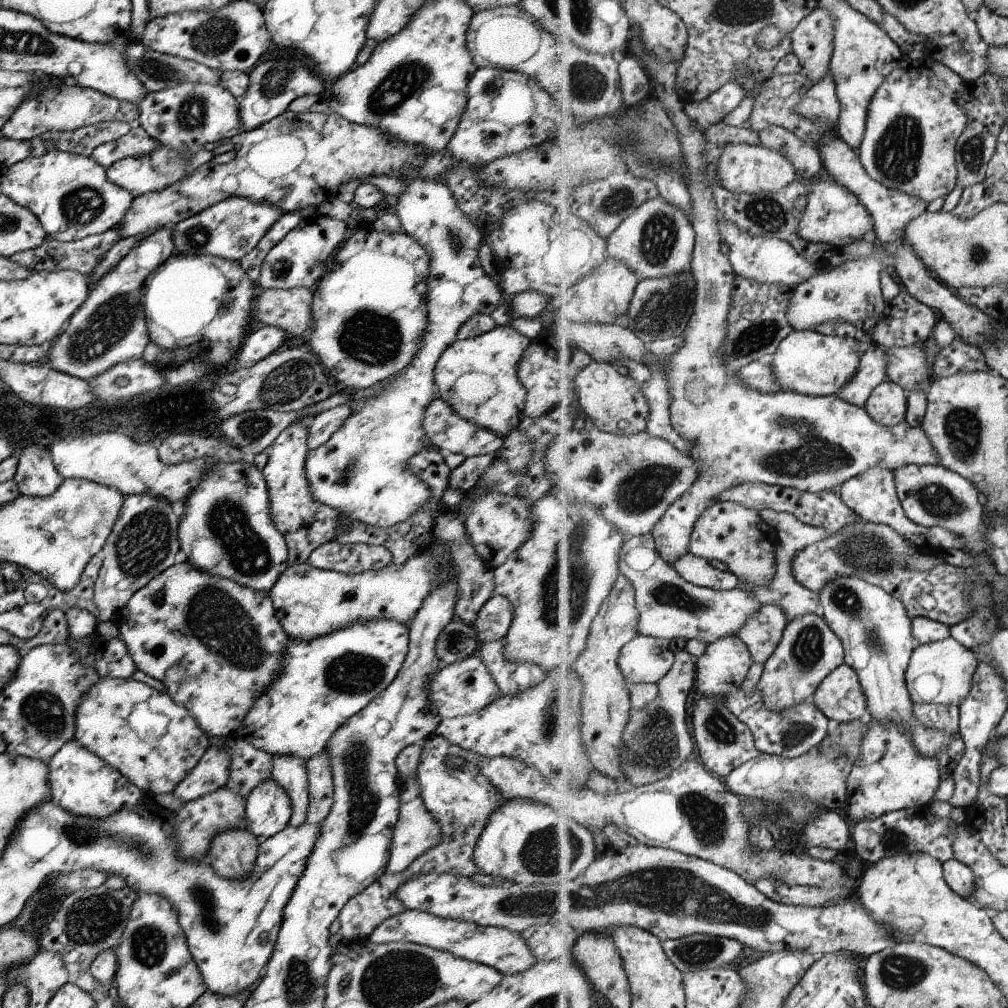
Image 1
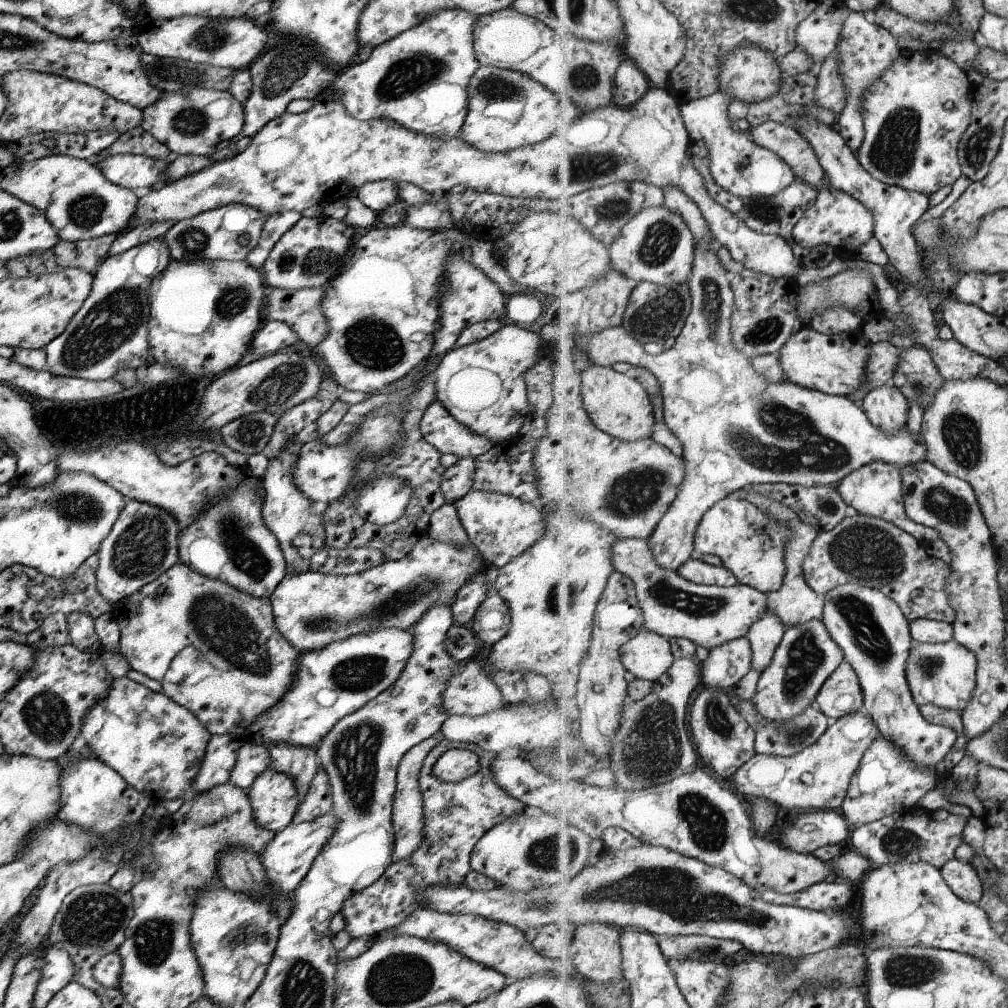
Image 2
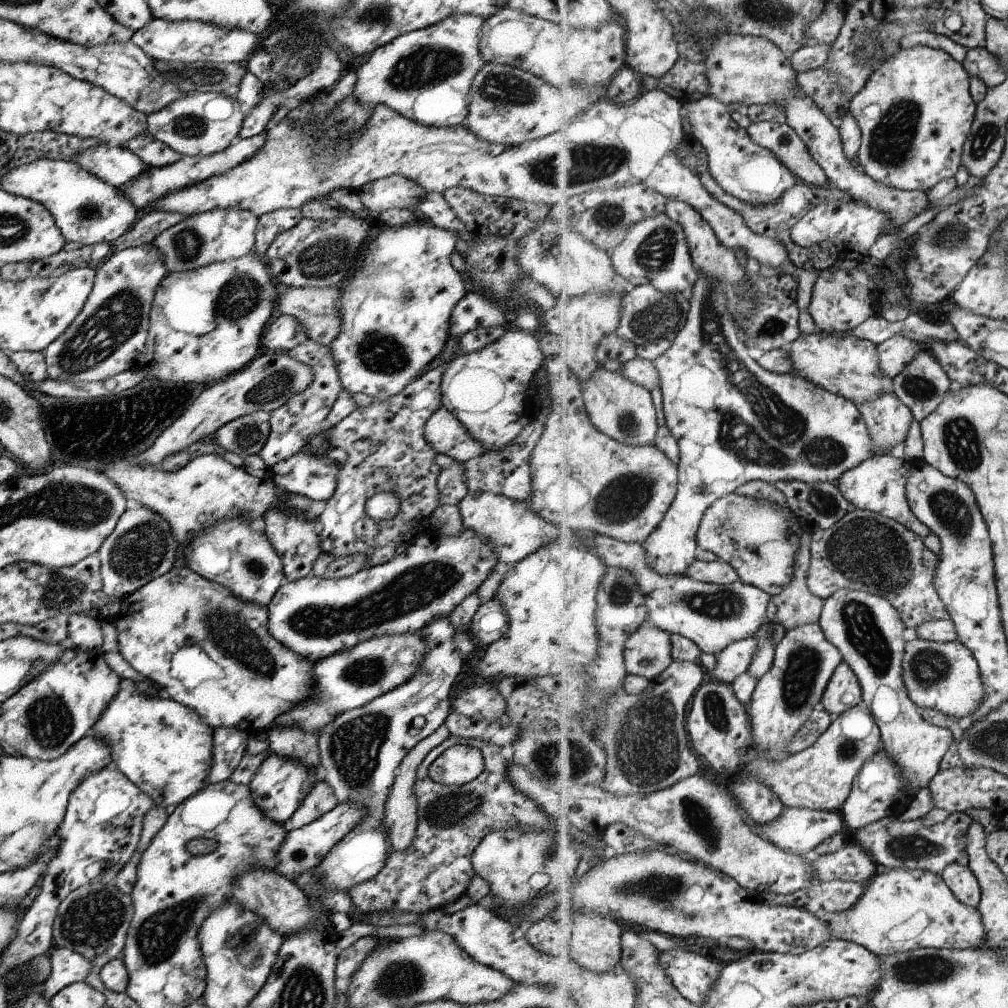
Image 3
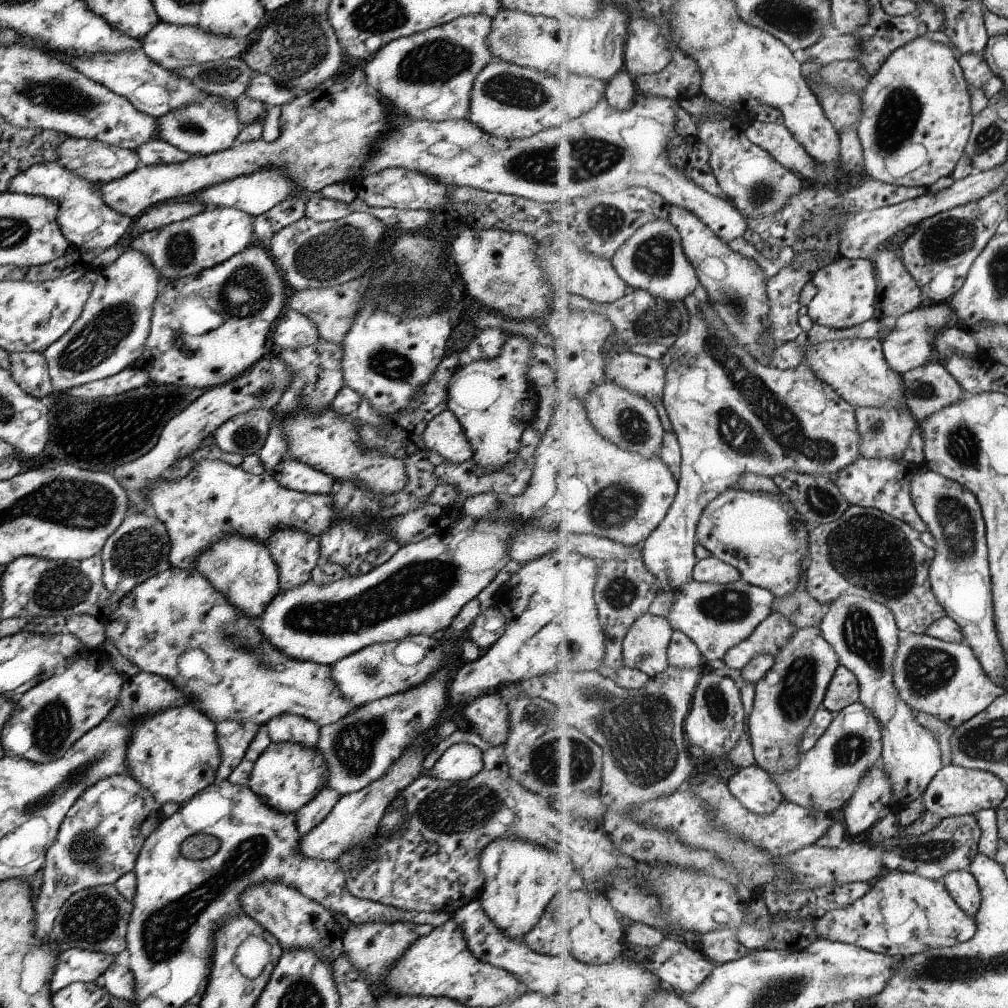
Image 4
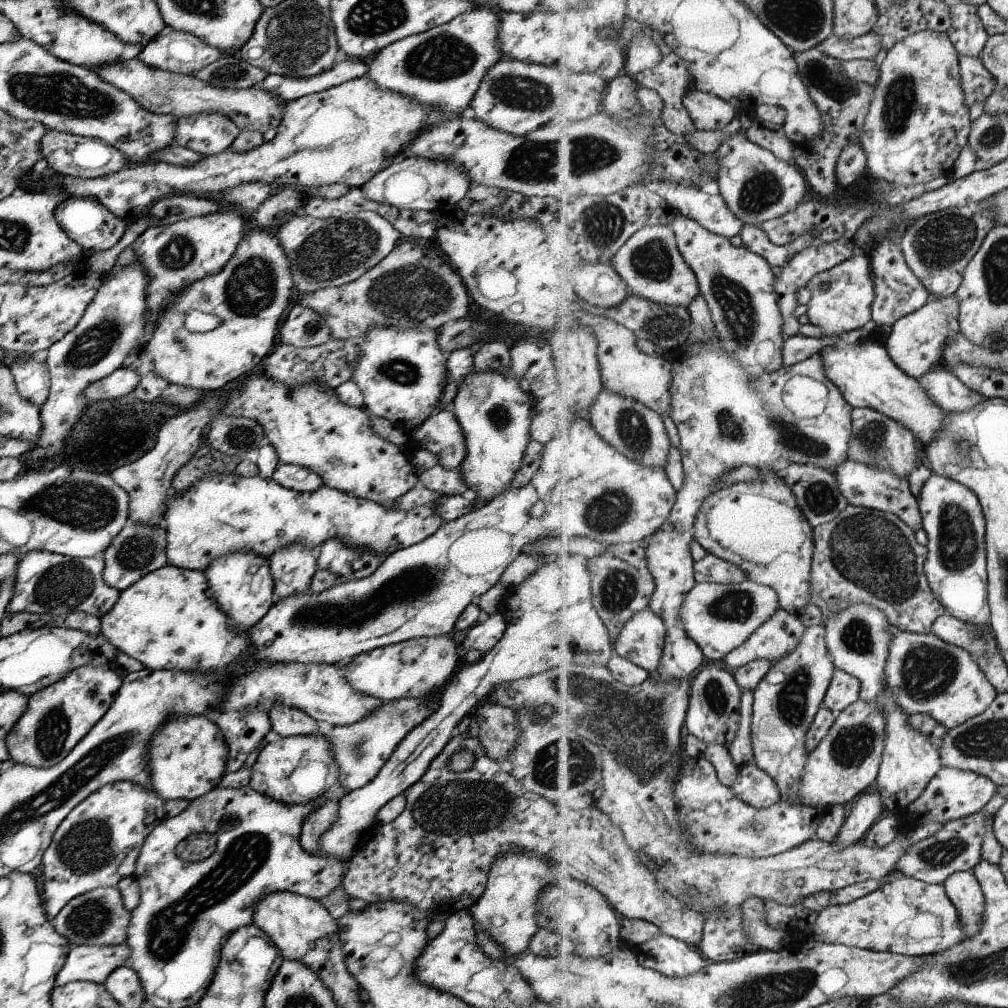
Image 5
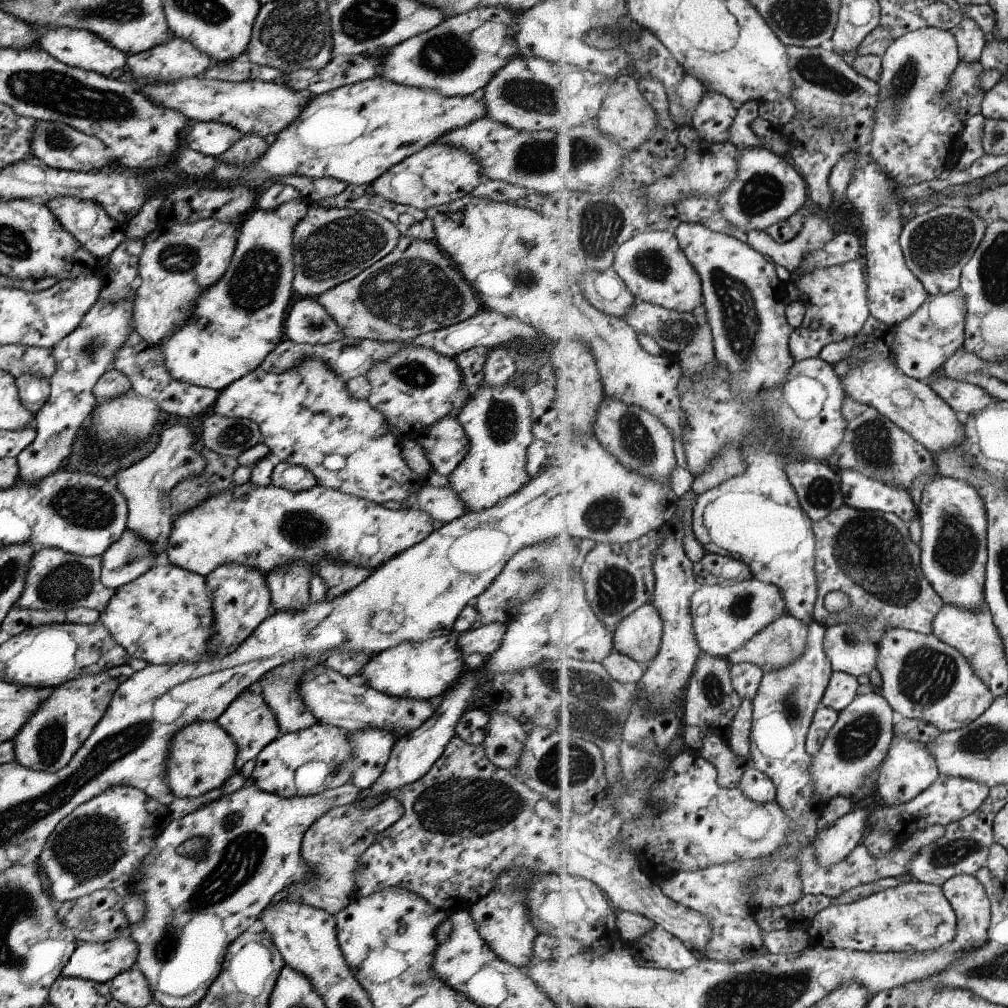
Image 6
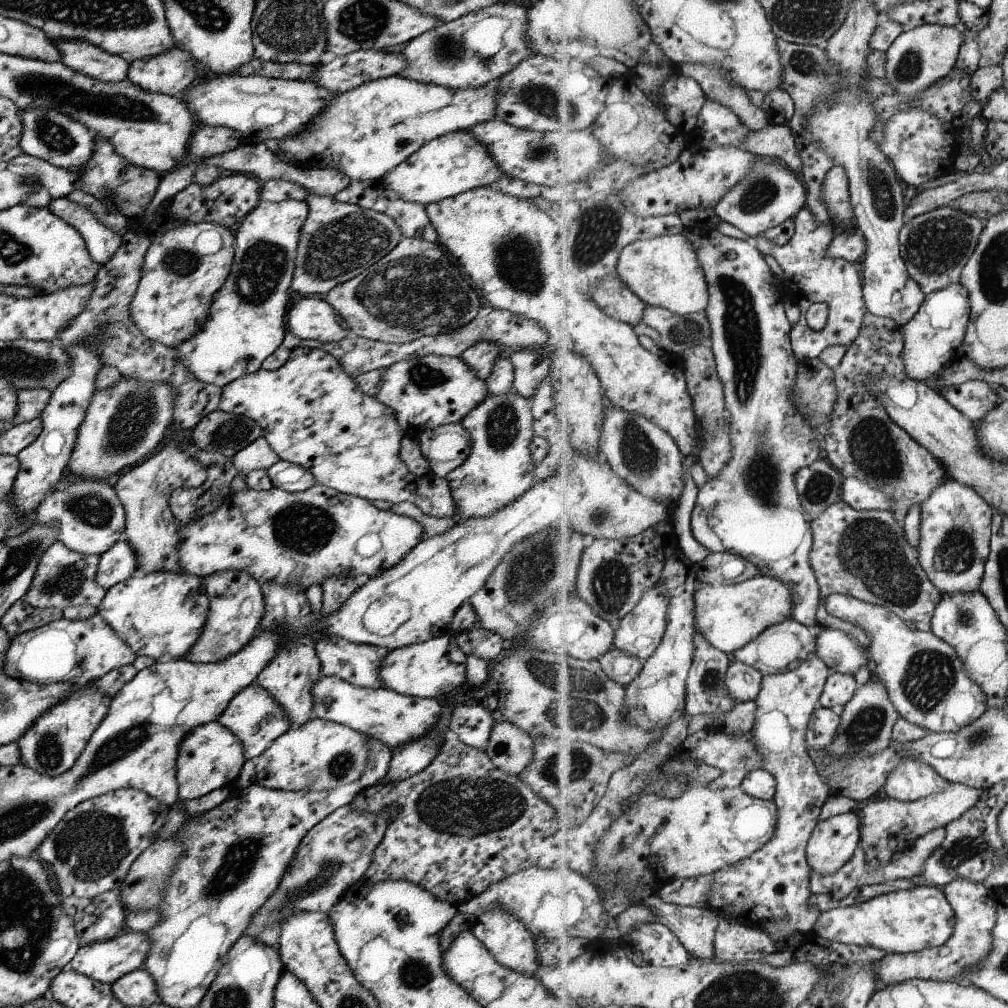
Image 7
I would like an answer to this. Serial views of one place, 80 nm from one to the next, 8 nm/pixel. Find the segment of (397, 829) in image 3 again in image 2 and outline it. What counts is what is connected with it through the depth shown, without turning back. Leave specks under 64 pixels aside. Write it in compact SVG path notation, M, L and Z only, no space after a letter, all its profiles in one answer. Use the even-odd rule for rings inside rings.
M437 731L433 736L421 740L419 744L411 746L407 752L401 756L395 771L395 792L392 796L391 824L393 836L390 842L392 848L391 858L393 861L405 858L415 850L424 833L424 816L422 815L422 798L418 787L418 773L423 759L431 748L435 747L444 738L442 732Z

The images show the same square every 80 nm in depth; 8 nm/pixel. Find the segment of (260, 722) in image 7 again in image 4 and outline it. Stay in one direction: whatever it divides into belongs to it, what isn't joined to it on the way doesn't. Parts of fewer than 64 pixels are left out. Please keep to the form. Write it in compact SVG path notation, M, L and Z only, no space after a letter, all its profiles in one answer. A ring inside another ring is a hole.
M235 719L222 720L215 724L220 752L220 765L216 770L215 782L226 780L229 773L243 760L249 743L260 728L257 723Z

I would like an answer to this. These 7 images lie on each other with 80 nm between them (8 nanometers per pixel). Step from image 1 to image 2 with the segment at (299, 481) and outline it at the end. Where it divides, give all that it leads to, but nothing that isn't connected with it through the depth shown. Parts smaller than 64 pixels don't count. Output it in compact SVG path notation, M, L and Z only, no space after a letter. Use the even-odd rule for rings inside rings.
M290 441L275 459L268 461L265 474L260 479L264 488L263 524L278 542L285 561L285 572L287 574L307 572L311 556L324 546L324 530L320 517L322 514L311 514L308 506L309 500L292 484L290 468L295 462L300 446Z

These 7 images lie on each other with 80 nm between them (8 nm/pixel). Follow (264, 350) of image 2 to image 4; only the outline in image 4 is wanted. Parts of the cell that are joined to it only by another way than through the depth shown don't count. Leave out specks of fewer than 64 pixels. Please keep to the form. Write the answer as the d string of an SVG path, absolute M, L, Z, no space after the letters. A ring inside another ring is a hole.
M288 309L287 313L278 318L269 338L269 344L275 344L281 349L311 346L319 340L316 324L293 309Z

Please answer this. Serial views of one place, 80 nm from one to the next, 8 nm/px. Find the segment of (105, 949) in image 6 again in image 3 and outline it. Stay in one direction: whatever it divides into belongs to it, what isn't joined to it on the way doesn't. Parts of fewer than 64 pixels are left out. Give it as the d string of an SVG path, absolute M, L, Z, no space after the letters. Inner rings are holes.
M50 949L50 969L42 982L42 995L49 1000L69 983L83 981L92 969L92 962L69 949Z

